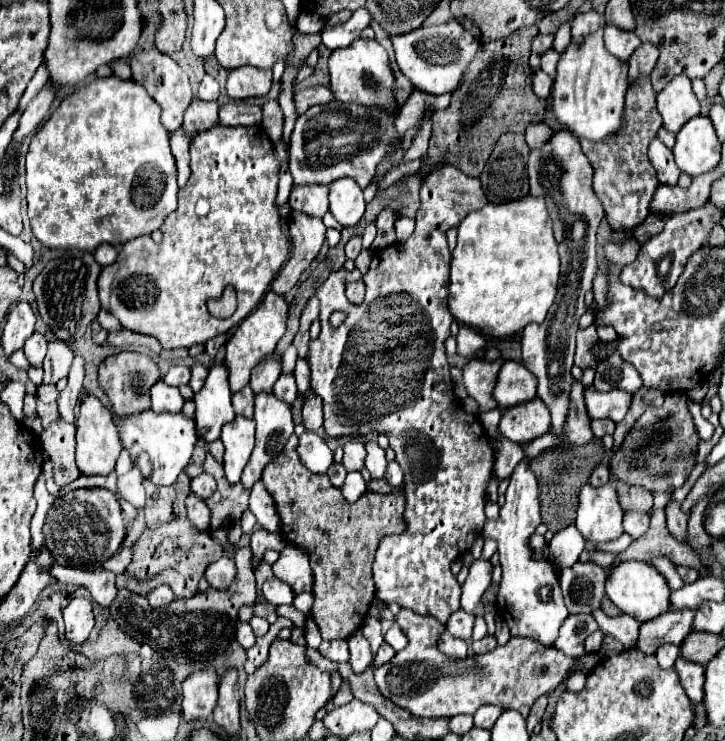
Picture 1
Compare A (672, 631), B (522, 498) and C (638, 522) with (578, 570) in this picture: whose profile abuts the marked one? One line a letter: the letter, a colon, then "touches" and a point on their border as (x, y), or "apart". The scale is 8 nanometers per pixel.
A: apart
B: touches (562, 595)
C: apart

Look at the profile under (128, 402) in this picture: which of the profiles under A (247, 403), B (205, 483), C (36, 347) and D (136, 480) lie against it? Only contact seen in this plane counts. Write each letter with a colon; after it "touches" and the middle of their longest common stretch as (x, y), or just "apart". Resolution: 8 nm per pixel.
A: apart
B: apart
C: apart
D: apart

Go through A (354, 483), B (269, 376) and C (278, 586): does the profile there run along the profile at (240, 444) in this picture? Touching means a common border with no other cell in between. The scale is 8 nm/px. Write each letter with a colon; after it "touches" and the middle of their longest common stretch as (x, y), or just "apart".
A: apart
B: apart
C: apart

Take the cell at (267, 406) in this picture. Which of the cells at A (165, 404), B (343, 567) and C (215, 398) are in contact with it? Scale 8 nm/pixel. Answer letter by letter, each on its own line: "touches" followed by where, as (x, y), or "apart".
A: apart
B: touches (275, 455)
C: apart

